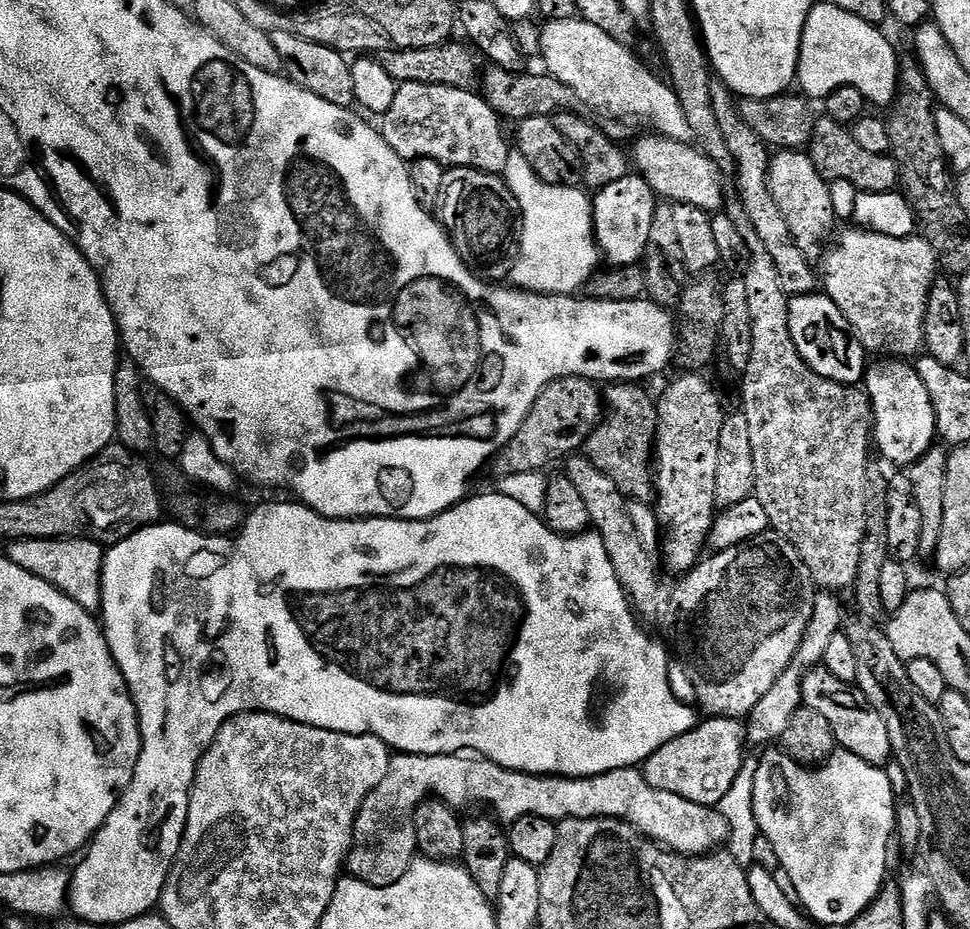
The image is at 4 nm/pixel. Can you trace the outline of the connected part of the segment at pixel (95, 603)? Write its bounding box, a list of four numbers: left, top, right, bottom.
[6,538,105,613]

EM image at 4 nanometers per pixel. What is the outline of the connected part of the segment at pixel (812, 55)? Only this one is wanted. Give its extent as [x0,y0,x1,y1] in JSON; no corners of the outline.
[796,2,901,105]

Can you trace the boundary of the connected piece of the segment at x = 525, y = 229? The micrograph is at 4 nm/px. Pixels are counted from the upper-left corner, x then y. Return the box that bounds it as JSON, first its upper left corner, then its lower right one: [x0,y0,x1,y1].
[502,150,598,294]

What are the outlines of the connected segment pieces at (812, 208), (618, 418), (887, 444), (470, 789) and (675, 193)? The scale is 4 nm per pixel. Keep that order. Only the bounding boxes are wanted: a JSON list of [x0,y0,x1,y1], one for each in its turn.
[[768,151,837,246],[582,382,656,505],[862,358,936,470],[346,748,729,888],[630,134,724,214]]

